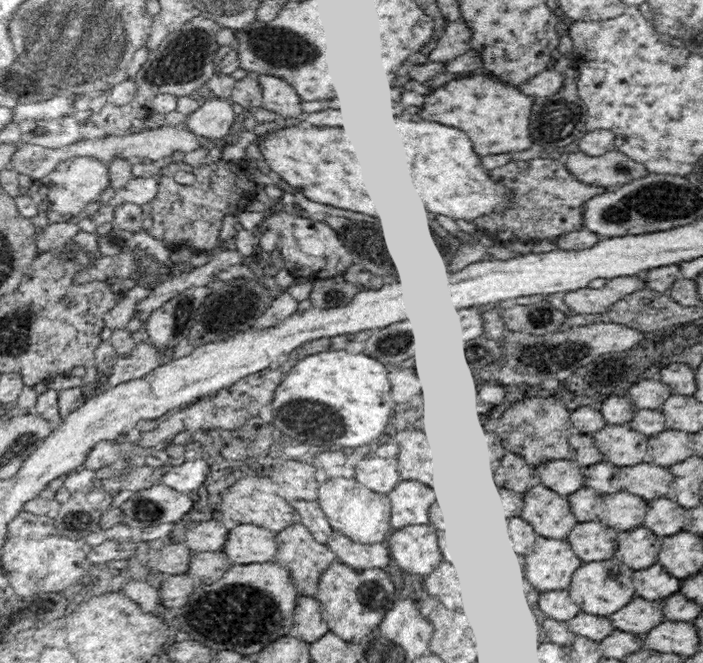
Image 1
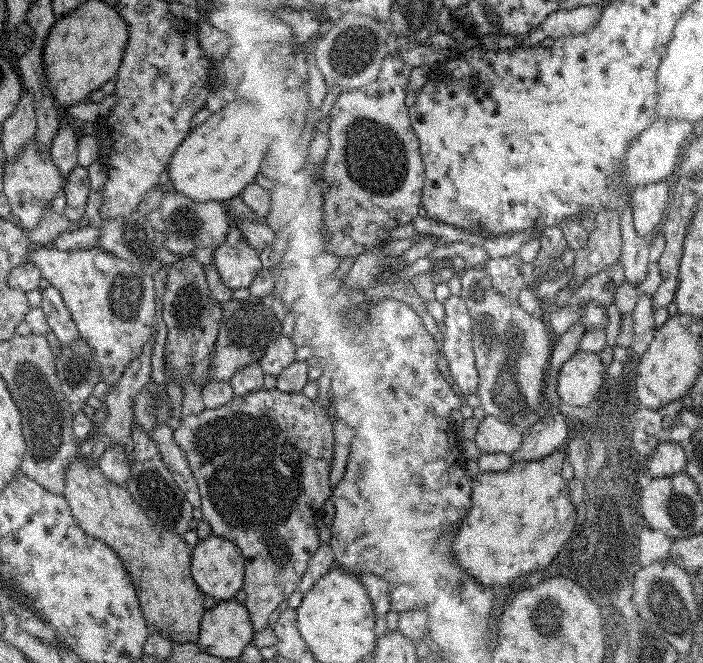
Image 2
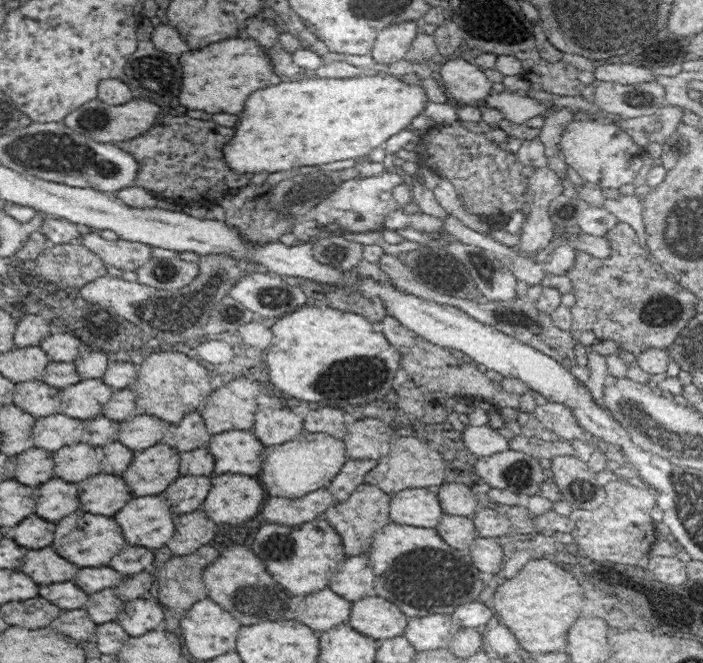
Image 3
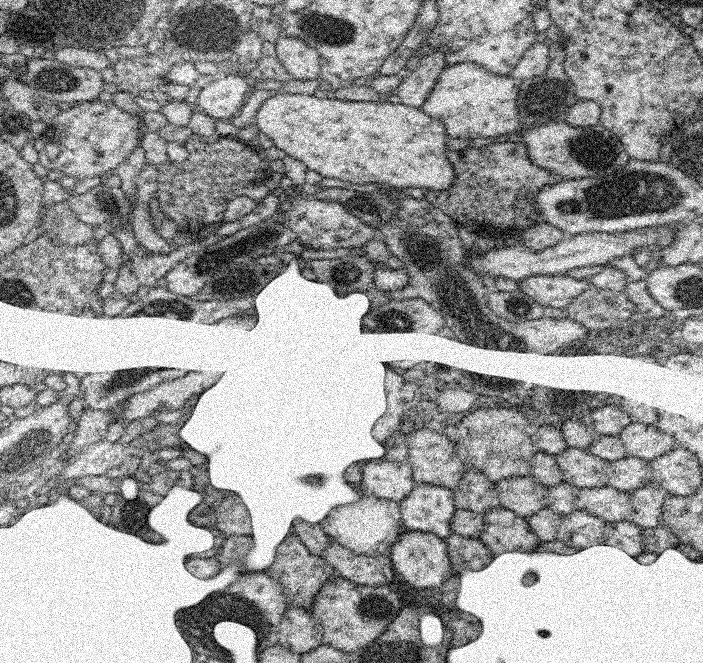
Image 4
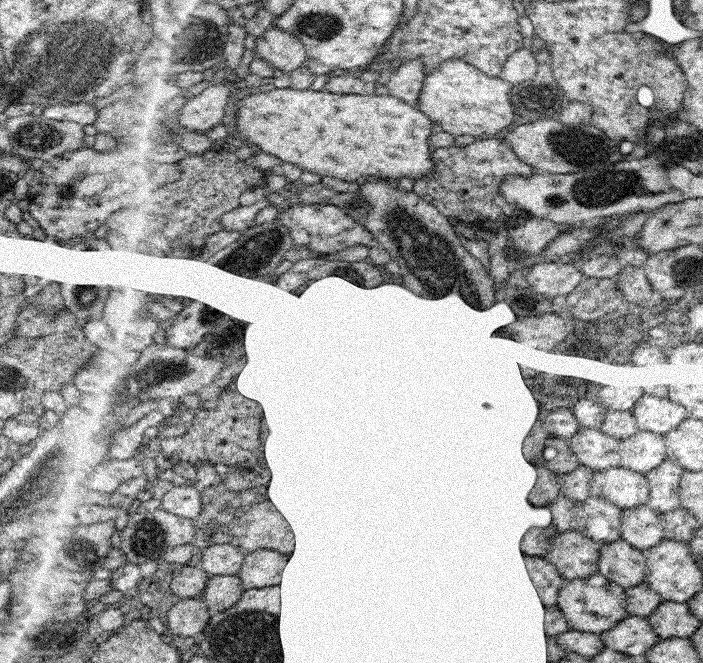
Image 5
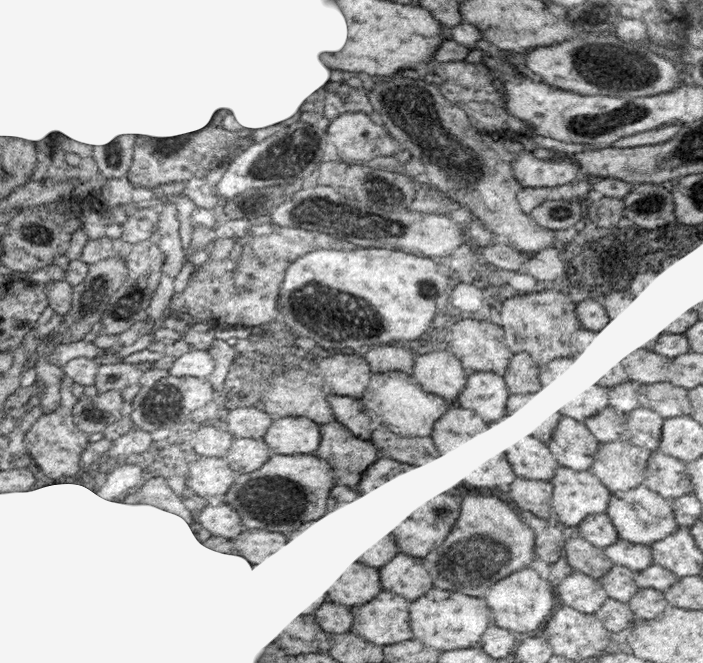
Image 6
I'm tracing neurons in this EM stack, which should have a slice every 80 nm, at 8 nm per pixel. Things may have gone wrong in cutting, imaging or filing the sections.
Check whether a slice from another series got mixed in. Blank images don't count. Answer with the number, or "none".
2

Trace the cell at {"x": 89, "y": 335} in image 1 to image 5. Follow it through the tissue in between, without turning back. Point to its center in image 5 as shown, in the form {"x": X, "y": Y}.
{"x": 14, "y": 377}

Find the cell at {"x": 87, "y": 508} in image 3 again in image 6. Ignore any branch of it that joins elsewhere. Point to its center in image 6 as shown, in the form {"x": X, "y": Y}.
{"x": 621, "y": 466}

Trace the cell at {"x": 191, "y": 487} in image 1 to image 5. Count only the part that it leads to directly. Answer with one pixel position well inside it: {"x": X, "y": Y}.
{"x": 182, "y": 501}

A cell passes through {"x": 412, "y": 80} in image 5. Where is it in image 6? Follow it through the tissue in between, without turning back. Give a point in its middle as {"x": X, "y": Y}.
{"x": 443, "y": 7}

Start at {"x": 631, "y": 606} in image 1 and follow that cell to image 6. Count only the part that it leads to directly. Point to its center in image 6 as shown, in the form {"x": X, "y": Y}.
{"x": 680, "y": 554}

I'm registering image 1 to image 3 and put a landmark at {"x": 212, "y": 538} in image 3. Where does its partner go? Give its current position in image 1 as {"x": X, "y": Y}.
{"x": 430, "y": 592}

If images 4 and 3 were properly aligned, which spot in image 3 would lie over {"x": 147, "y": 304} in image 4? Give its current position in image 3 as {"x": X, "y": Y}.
{"x": 531, "y": 310}

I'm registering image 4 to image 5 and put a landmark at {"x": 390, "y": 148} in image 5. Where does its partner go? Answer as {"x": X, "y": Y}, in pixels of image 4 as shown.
{"x": 397, "y": 153}

